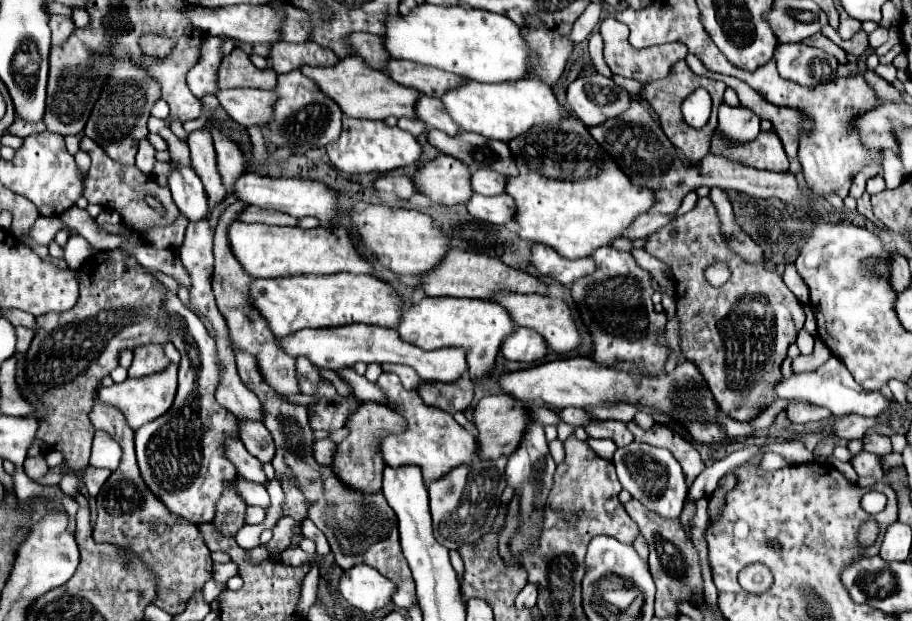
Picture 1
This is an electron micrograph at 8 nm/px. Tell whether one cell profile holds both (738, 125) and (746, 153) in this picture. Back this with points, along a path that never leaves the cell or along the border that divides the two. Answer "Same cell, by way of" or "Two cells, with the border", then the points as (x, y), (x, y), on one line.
Two cells, with the border (716, 132), (718, 132), (719, 137), (721, 139), (728, 141), (729, 145), (740, 145), (754, 141), (759, 136), (759, 133), (762, 131)

